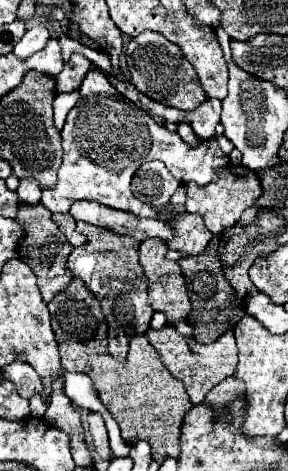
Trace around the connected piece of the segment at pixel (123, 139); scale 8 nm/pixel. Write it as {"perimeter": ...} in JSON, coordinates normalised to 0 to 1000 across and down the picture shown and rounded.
{"perimeter":[[[309,146],[295,159],[274,197],[281,210],[240,236],[233,227],[198,227],[191,265],[233,261],[212,278],[219,291],[219,346],[198,363],[198,393],[184,406],[149,406],[142,431],[184,448],[233,448],[240,431],[274,423],[337,427],[351,435],[462,448],[476,461],[545,461],[545,452],[483,431],[455,410],[455,376],[490,355],[497,342],[552,338],[573,346],[587,367],[628,389],[684,389],[726,393],[760,380],[760,367],[795,350],[795,329],[781,329],[747,295],[698,299],[684,316],[656,312],[622,282],[580,278],[566,265],[538,261],[503,236],[483,236],[448,210],[434,210],[378,172],[392,155],[365,155],[344,146]]]}

